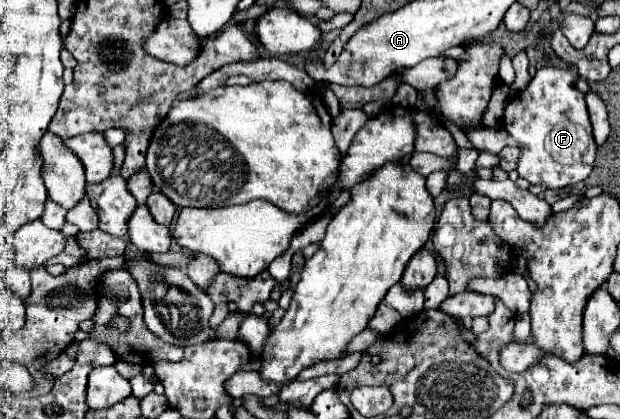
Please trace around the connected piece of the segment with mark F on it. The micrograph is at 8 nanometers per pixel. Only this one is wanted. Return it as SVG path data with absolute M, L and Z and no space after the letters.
M543 66L543 68L539 68L537 78L533 78L529 82L529 86L523 92L515 94L511 98L511 102L505 106L503 126L519 142L517 172L521 178L529 180L531 184L543 184L551 190L567 188L567 186L573 186L573 184L585 180L589 176L589 172L593 170L597 144L593 140L585 98L583 98L583 92L579 92L575 88L575 78L577 78L575 66L571 66L567 70Z

